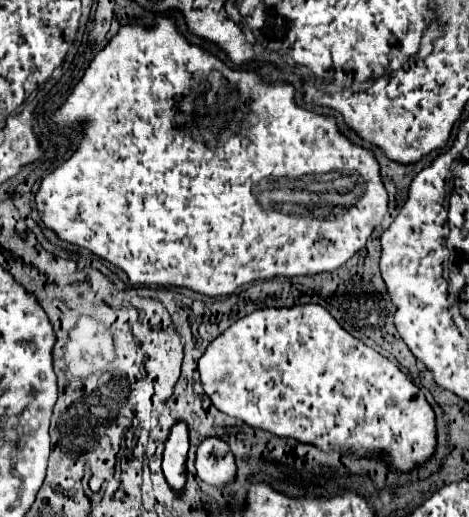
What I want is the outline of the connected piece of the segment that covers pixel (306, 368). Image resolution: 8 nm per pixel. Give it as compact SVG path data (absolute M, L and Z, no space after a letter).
M319 304L263 308L243 316L207 346L199 360L199 374L207 396L221 412L271 434L315 444L325 452L353 448L359 456L385 454L387 462L403 472L435 452L435 414L423 392L391 360L351 338Z

